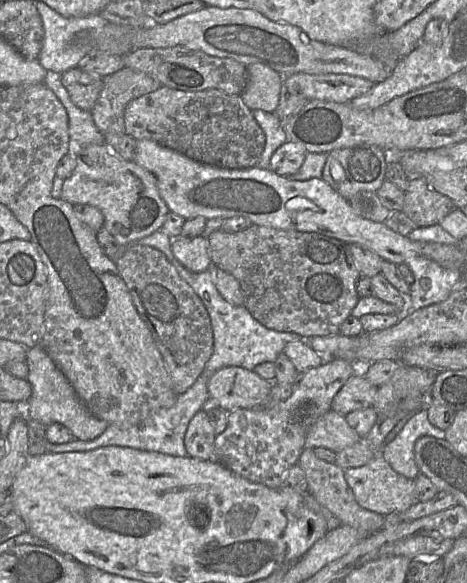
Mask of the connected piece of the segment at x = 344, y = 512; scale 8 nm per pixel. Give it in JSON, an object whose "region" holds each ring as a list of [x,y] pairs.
{"region":[[[304,449],[298,463],[306,475],[307,490],[319,504],[322,514],[328,521],[330,530],[341,525],[351,526],[358,531],[361,537],[366,538],[383,529],[385,517],[365,510],[358,505],[345,481],[342,468],[336,464],[320,460],[312,449]]]}

